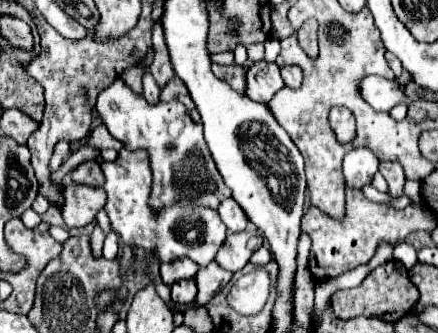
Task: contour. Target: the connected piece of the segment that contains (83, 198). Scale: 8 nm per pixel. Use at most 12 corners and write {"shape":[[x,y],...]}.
{"shape":[[63,187],[63,221],[85,227],[105,205],[105,191]]}

